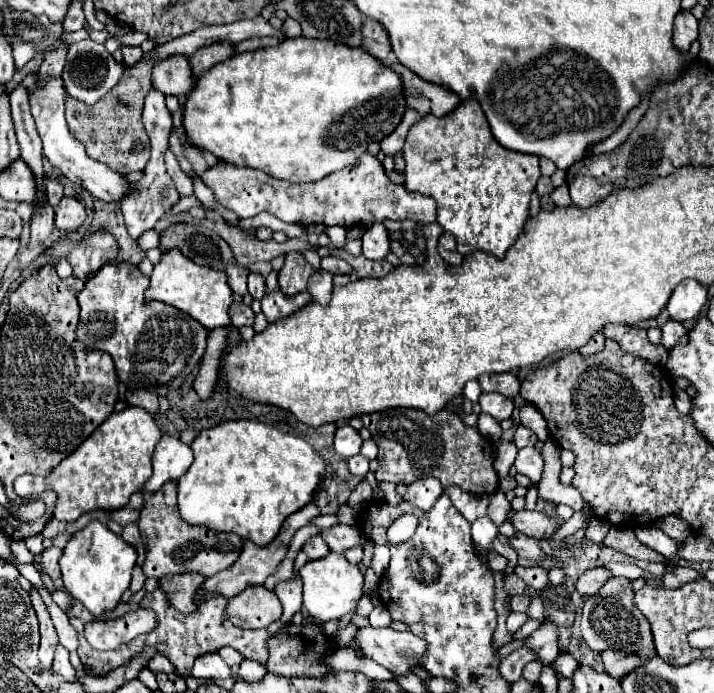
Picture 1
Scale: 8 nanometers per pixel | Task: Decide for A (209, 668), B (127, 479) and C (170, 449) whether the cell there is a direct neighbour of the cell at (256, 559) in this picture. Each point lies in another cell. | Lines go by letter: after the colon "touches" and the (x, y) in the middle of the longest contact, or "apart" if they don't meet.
A: apart
B: apart
C: apart

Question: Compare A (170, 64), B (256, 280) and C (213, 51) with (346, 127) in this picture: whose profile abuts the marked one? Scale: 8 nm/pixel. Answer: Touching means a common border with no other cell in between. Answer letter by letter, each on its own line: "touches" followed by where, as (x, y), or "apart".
A: touches (192, 86)
B: apart
C: touches (215, 64)

